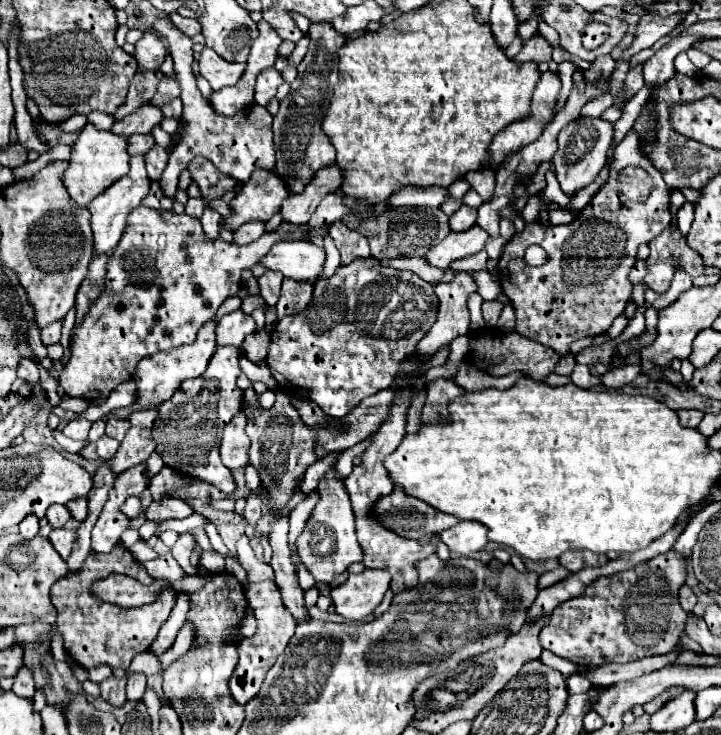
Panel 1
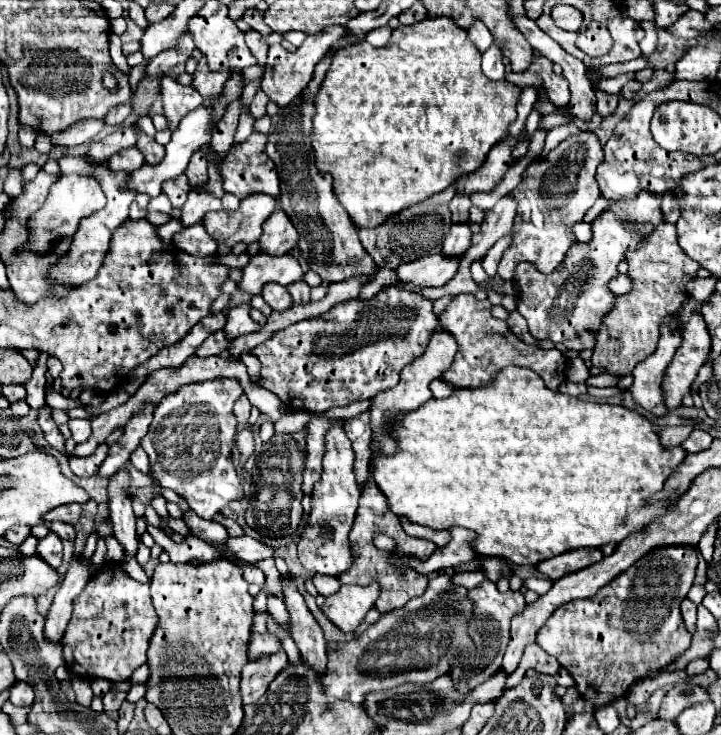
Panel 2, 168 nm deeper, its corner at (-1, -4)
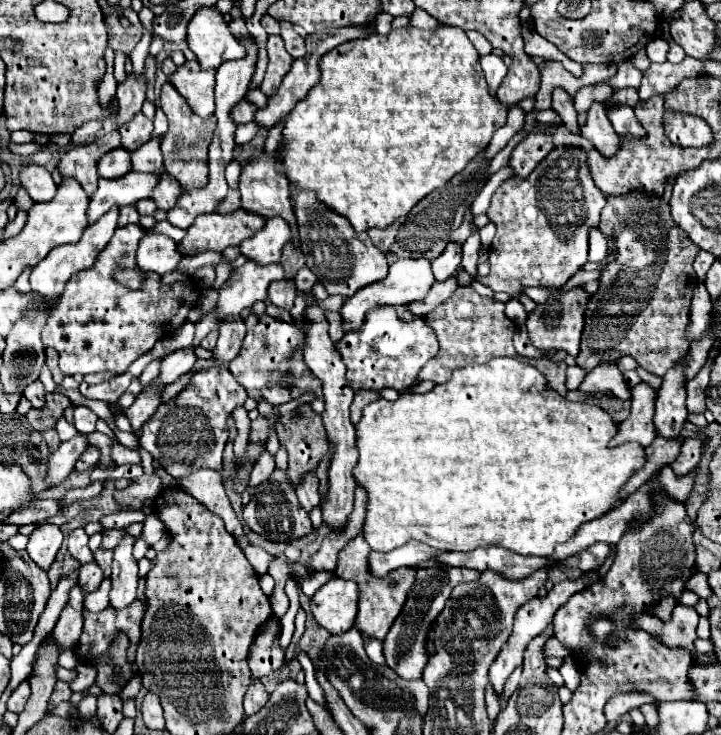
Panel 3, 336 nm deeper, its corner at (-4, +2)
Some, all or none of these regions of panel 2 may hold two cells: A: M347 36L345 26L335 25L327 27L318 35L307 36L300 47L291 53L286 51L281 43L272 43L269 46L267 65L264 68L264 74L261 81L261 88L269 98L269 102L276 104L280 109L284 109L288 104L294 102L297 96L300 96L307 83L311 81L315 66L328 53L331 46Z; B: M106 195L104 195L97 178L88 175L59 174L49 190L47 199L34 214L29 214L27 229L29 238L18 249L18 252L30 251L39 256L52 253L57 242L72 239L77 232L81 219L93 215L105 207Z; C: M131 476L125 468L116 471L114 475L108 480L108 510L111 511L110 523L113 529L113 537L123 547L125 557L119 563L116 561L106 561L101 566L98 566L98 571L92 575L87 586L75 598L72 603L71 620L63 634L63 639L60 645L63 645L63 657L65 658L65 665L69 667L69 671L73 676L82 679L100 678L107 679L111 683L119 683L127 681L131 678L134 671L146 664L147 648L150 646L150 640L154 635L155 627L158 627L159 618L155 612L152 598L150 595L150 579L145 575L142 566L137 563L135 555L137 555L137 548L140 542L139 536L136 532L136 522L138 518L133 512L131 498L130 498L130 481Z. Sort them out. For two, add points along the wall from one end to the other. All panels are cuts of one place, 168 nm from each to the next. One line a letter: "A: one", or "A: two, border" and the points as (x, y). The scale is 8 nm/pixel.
A: one
B: one
C: two, border (120, 563), (123, 570), (133, 579), (148, 583)

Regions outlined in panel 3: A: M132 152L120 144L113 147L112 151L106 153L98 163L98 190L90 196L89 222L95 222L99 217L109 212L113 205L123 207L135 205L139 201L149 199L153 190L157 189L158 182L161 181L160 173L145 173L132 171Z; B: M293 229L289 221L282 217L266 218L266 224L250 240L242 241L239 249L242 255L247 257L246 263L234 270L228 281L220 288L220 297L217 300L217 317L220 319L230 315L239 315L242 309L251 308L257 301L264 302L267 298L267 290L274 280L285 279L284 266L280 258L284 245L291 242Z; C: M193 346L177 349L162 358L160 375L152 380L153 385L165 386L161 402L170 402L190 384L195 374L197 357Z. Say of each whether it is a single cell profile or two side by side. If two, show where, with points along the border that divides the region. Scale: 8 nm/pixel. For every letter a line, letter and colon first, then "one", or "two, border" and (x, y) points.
A: two, border (131, 171), (115, 178), (99, 178)
B: two, border (248, 260), (254, 260), (258, 264), (278, 262)
C: two, border (193, 368), (179, 377), (165, 386)

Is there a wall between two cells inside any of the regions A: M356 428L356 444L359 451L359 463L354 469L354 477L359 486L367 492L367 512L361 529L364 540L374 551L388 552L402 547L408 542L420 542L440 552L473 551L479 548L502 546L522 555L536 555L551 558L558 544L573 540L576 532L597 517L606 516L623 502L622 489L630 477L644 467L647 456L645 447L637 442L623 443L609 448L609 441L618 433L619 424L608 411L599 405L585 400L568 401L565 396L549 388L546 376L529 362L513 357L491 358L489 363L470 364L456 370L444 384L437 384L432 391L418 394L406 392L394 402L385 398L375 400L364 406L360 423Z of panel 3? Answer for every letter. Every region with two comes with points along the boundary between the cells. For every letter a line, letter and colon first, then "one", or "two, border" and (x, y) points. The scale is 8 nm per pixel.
A: one

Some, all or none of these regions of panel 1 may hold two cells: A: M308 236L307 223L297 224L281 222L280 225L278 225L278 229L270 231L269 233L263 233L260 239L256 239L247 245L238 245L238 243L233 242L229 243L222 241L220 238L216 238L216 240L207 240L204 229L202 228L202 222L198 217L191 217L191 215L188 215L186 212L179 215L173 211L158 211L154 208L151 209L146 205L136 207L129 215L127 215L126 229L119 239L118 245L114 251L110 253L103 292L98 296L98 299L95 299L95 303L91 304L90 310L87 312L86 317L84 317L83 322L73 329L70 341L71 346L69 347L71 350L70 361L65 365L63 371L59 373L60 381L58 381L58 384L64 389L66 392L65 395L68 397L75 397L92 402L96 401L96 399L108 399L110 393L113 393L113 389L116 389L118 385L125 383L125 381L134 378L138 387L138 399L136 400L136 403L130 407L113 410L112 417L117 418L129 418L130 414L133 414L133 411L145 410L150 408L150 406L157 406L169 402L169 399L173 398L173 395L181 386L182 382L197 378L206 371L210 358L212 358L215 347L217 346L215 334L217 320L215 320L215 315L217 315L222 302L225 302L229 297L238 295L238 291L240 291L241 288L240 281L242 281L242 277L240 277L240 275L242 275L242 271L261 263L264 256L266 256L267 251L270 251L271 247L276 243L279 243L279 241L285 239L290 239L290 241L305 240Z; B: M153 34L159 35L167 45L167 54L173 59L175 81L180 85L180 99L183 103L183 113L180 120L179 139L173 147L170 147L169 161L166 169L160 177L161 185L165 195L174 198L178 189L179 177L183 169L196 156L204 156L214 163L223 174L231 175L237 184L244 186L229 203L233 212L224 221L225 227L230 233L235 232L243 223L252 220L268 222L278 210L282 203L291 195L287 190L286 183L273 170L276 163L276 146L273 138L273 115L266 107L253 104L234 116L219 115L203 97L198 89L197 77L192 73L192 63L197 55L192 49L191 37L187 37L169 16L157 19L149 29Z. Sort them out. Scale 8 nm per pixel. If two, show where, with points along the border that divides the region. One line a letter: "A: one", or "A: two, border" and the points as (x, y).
A: two, border (214, 320), (210, 319), (192, 342), (159, 350), (143, 358), (137, 364), (133, 377)
B: two, border (272, 170), (259, 166), (243, 184)

